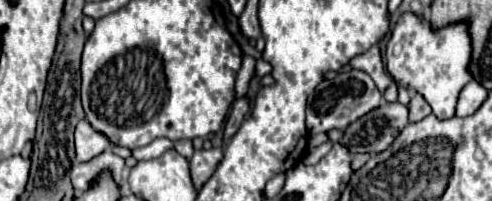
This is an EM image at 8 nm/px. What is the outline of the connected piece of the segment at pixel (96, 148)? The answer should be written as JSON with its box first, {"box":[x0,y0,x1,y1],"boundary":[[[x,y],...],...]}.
{"box":[74,120,110,162],"boundary":[[[80,120],[74,132],[74,142],[76,142],[76,160],[86,162],[98,154],[102,154],[110,142],[104,134],[98,134],[88,120]]]}

